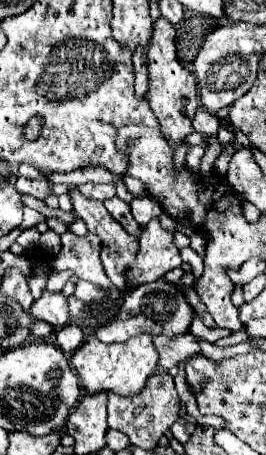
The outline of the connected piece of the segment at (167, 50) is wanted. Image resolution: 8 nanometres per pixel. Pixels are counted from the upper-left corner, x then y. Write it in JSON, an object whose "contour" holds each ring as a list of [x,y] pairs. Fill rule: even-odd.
{"contour":[[[164,16],[154,20],[154,30],[148,42],[148,72],[152,80],[152,92],[148,92],[148,104],[156,114],[156,118],[160,120],[160,132],[164,134],[164,138],[170,142],[172,148],[178,148],[182,138],[194,130],[192,118],[198,110],[198,92],[196,92],[198,88],[194,74],[188,72],[176,56],[174,38],[176,38],[176,28]]]}

